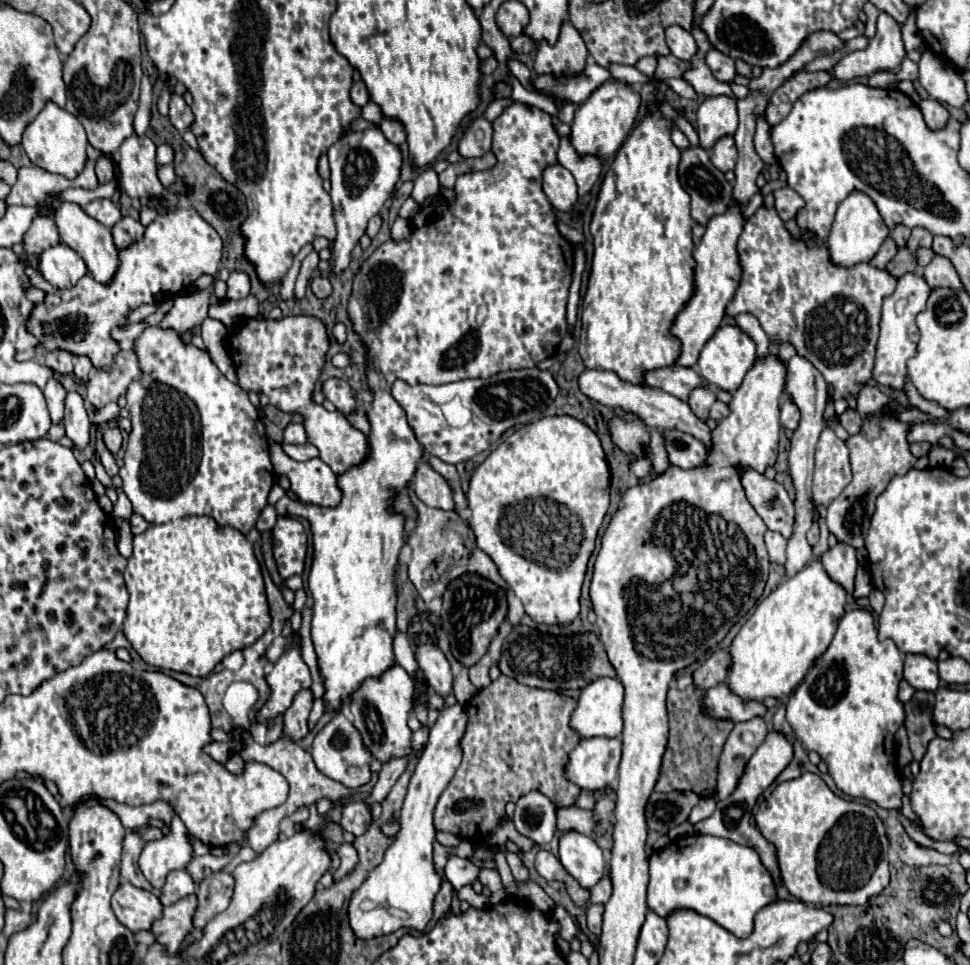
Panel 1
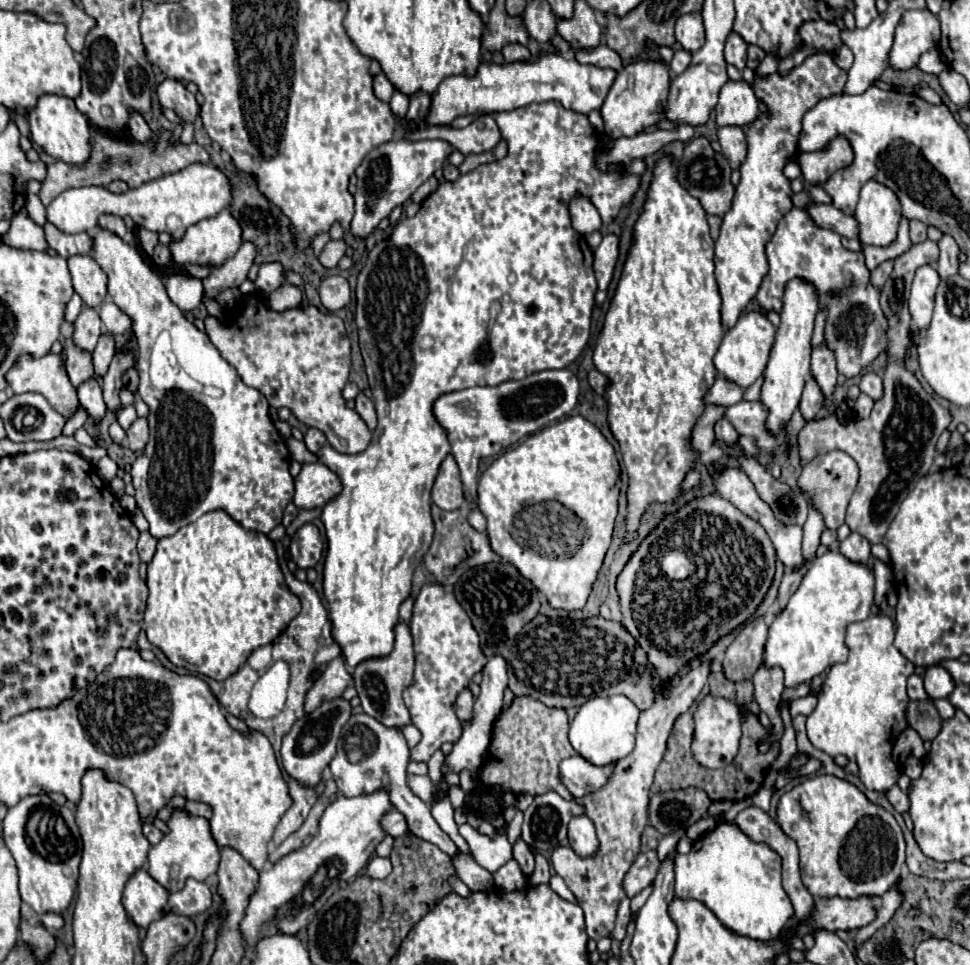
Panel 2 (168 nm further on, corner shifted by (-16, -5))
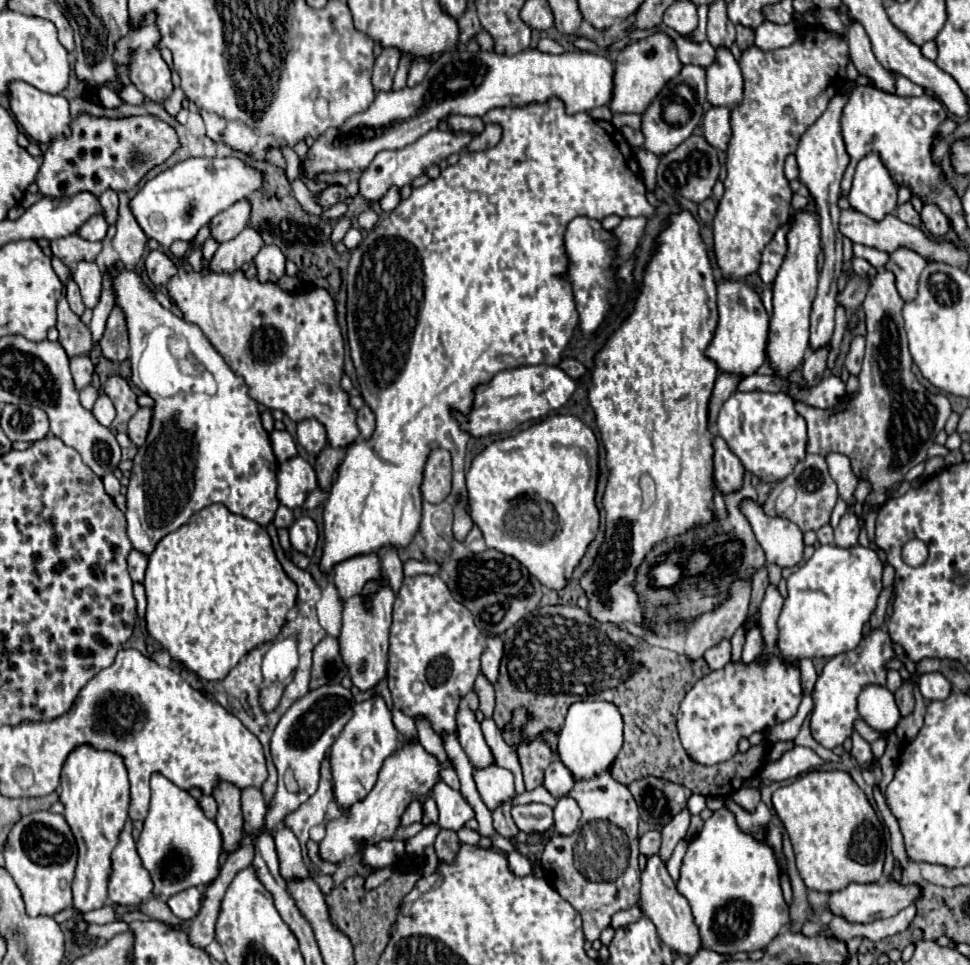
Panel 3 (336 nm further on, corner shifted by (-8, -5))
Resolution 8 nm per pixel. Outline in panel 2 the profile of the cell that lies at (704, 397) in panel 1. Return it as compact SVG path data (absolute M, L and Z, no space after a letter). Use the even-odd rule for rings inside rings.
M726 418L716 422L716 440L724 440L724 444L738 444L738 432Z

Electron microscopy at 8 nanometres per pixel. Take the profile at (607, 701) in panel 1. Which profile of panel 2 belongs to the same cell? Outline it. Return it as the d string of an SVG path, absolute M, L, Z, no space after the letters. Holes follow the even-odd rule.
M608 696L608 698L590 698L576 714L570 724L570 744L574 750L584 756L590 764L608 766L628 756L634 748L636 720L640 710L626 696Z

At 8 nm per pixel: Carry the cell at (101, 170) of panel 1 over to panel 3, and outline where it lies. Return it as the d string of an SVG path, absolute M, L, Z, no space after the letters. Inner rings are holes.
M104 190L100 194L100 204L106 210L106 214L116 214L118 212L118 194L114 190Z

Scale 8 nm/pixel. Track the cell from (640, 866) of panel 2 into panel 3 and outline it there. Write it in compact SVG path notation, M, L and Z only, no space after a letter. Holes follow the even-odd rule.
M650 830L640 838L640 854L644 858L650 858L658 852L660 848L660 832L658 830Z

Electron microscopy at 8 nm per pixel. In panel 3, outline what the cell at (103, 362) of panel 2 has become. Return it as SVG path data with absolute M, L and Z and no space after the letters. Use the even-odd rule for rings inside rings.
M104 274L104 284L102 284L102 296L100 302L92 310L92 322L90 322L90 332L92 332L92 344L100 344L106 320L114 308L112 300L112 288L110 288L110 274Z

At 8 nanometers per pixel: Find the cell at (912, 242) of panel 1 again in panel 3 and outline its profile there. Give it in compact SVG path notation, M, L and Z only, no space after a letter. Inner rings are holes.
M886 268L878 270L862 308L866 312L868 334L866 334L866 356L864 356L862 372L858 376L858 380L860 380L858 396L854 396L842 412L838 412L830 418L822 418L820 408L812 408L800 400L796 400L794 406L796 406L796 412L806 420L806 426L808 426L806 452L820 454L820 456L838 452L838 454L848 456L852 462L854 474L860 480L870 484L870 494L866 496L866 504L870 508L882 508L890 500L890 494L902 486L904 476L914 466L922 464L928 458L928 448L934 444L936 434L940 430L944 430L944 424L950 418L952 410L950 410L950 402L944 394L930 394L912 374L912 356L908 352L908 340L906 340L904 318L902 318L904 300L900 298L900 294L896 290L896 278L890 270L886 270Z

